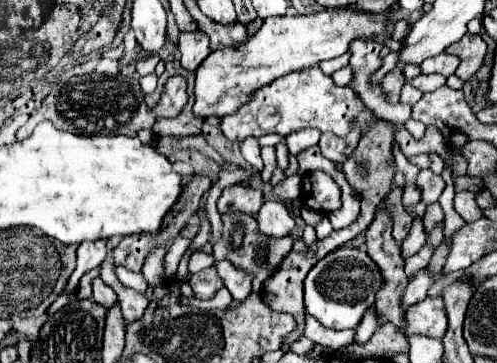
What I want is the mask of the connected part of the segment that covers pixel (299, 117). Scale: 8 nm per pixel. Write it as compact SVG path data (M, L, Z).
M314 66L308 70L286 74L258 88L248 104L240 106L234 114L224 116L220 120L220 130L228 140L234 142L242 142L248 136L260 138L270 132L288 136L300 128L316 128L320 132L334 132L336 136L346 136L354 128L360 128L360 132L364 134L378 120L380 118L364 106L362 98L350 86L336 86L328 74Z

